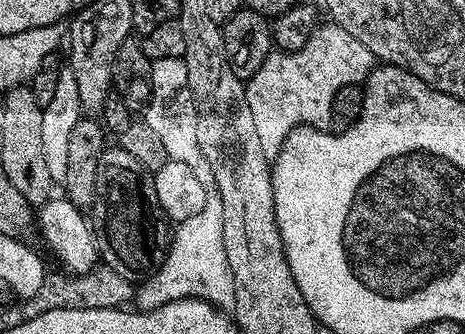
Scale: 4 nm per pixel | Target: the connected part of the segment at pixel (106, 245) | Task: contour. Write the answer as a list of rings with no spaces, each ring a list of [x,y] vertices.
[[[120,146],[102,153],[100,172],[92,220],[96,225],[101,263],[126,280],[145,282],[164,266],[172,239],[172,224],[156,198],[154,177]]]

